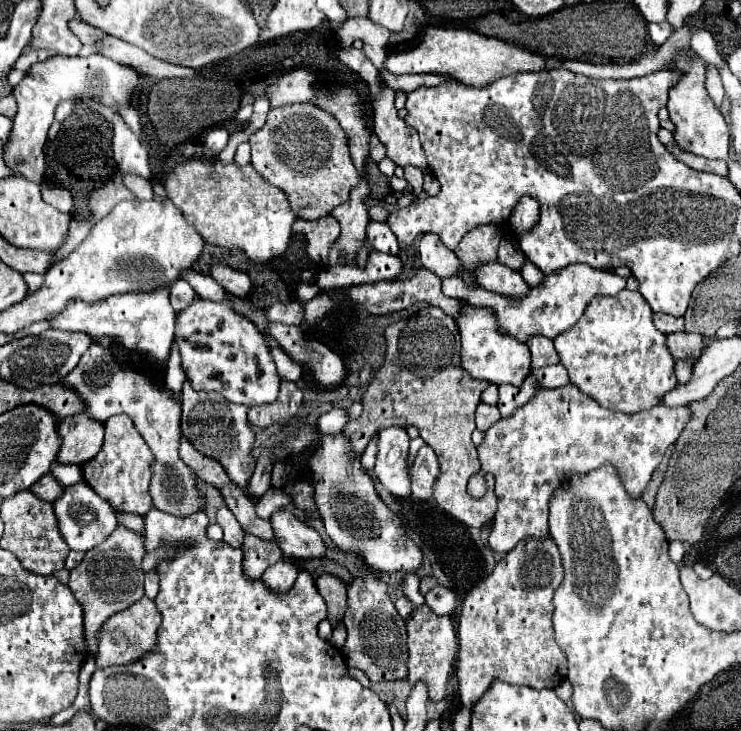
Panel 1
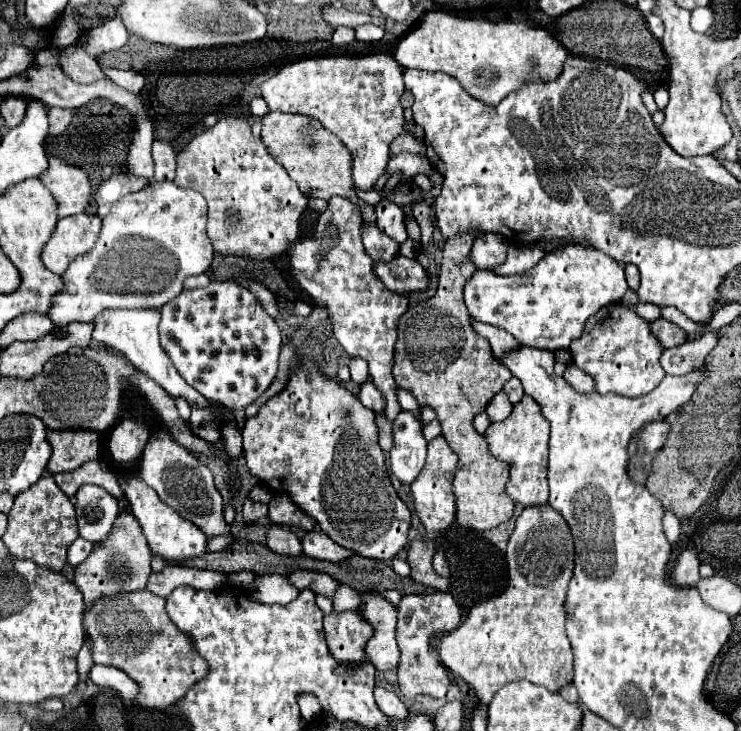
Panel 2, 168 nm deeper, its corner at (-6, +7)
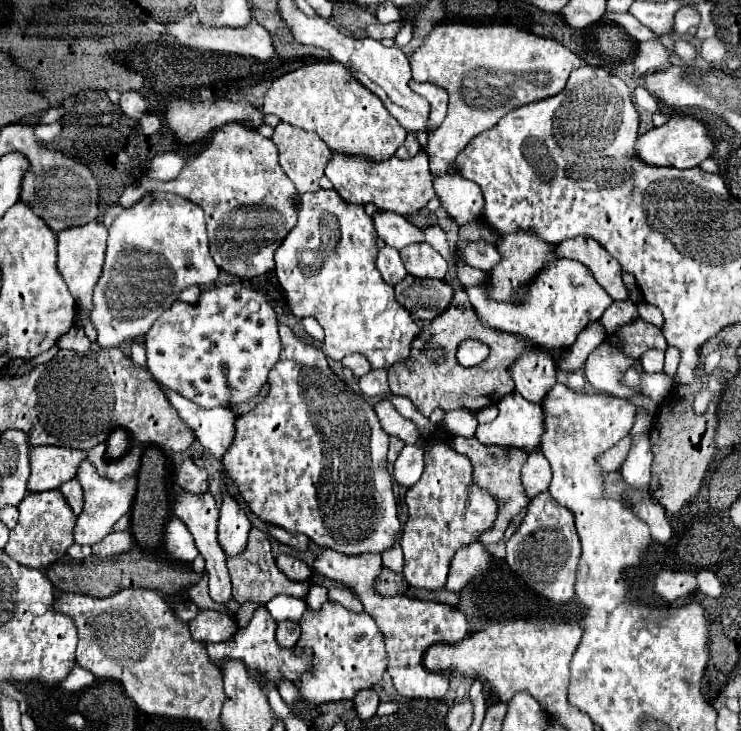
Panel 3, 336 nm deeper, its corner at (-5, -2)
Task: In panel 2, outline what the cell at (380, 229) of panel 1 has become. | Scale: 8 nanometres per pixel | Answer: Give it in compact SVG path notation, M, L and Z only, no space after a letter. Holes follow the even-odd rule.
M383 199L377 207L375 207L375 215L377 215L377 227L389 235L397 245L407 241L407 231L403 225L403 209L399 205L395 205L389 199Z

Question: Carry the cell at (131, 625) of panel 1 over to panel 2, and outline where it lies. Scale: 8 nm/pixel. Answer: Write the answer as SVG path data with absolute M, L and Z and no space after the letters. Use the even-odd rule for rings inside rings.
M135 591L135 593L121 593L107 597L105 601L99 599L89 611L85 611L85 631L93 639L93 661L99 665L113 665L125 671L131 679L135 679L141 687L137 701L143 707L165 709L179 701L191 685L207 675L207 663L197 655L191 645L191 639L181 633L165 611L165 599L153 595L151 591Z

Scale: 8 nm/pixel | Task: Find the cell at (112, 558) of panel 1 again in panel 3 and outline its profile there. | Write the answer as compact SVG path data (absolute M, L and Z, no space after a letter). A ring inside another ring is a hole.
M128 530L124 532L110 532L102 542L92 546L92 552L96 556L112 556L112 554L122 554L128 552L134 546L132 534Z

